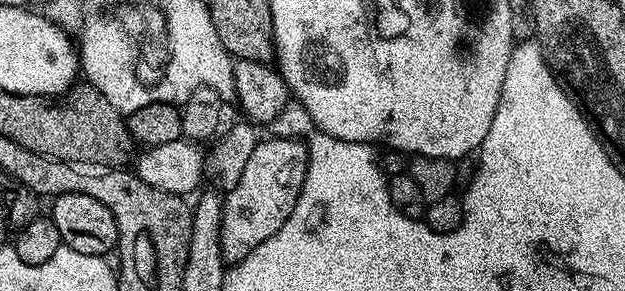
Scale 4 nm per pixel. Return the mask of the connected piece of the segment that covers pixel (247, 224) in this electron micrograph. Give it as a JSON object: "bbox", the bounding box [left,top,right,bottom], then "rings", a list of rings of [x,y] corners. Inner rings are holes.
{"bbox":[220,136,308,262],"rings":[[[276,136],[272,140],[261,139],[254,146],[254,154],[250,154],[250,159],[242,170],[242,178],[233,188],[227,189],[223,197],[224,209],[220,215],[220,245],[225,261],[235,262],[246,258],[250,250],[262,246],[266,238],[278,234],[282,230],[282,222],[290,218],[294,206],[298,202],[298,194],[302,190],[302,182],[308,170],[308,145],[303,140],[290,140],[287,136]]]}

